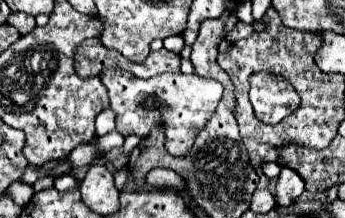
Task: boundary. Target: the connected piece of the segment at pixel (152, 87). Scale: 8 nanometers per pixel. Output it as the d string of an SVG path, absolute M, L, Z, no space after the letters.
M107 68L99 78L109 90L111 110L117 114L117 132L123 136L135 134L145 140L151 136L153 128L161 126L165 134L165 150L171 156L189 154L195 138L207 126L221 100L221 84L197 74L159 74L143 80L119 68Z

